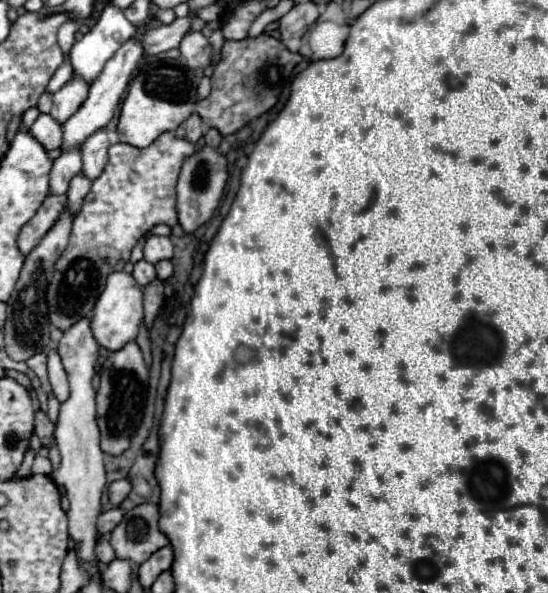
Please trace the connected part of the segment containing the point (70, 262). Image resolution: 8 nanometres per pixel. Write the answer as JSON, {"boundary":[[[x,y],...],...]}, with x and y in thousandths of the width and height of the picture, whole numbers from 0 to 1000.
{"boundary":[[[314,221],[296,224],[266,251],[252,251],[252,248],[241,248],[234,241],[201,245],[197,278],[190,285],[190,292],[168,305],[168,319],[157,329],[146,359],[135,366],[128,410],[124,410],[120,423],[109,430],[109,437],[102,440],[102,457],[113,464],[113,477],[91,477],[91,484],[88,484],[88,497],[84,497],[88,535],[91,535],[91,545],[99,551],[120,558],[139,541],[161,535],[168,528],[186,487],[190,487],[193,464],[204,457],[226,454],[226,447],[237,437],[245,413],[259,403],[259,396],[270,393],[281,379],[299,376],[307,383],[318,383],[325,376],[325,366],[321,366],[321,305],[325,305],[336,268],[354,261],[354,255],[358,255],[358,248],[347,238],[325,234]]]}

